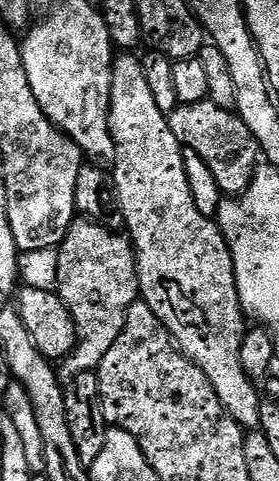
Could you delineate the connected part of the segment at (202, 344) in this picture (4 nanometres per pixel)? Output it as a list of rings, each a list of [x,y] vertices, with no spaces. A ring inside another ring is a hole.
[[[120,53],[113,58],[108,124],[110,125],[110,133],[112,134],[114,160],[116,159],[114,195],[118,200],[119,214],[124,217],[124,227],[132,240],[133,247],[136,249],[136,268],[138,269],[138,275],[140,277],[140,294],[143,302],[148,303],[150,309],[154,309],[156,316],[163,321],[165,329],[171,333],[176,346],[184,352],[184,355],[189,361],[194,365],[198,365],[198,369],[202,369],[202,373],[206,373],[210,385],[214,385],[214,393],[218,393],[218,401],[222,401],[222,405],[228,410],[228,416],[231,417],[241,429],[259,428],[262,395],[259,390],[256,392],[257,384],[249,379],[248,374],[242,369],[242,357],[240,354],[242,353],[242,337],[246,330],[246,316],[240,307],[240,294],[238,293],[238,285],[236,284],[232,254],[228,248],[227,241],[224,239],[224,235],[220,231],[219,222],[217,222],[215,218],[198,213],[198,205],[194,205],[194,197],[190,193],[190,181],[186,177],[186,165],[184,164],[185,148],[181,147],[178,137],[174,137],[174,133],[168,124],[168,116],[162,113],[162,109],[158,109],[158,104],[154,101],[154,89],[150,89],[150,81],[146,79],[146,66],[142,62],[142,59],[140,63],[140,59],[136,56],[136,53]]]

